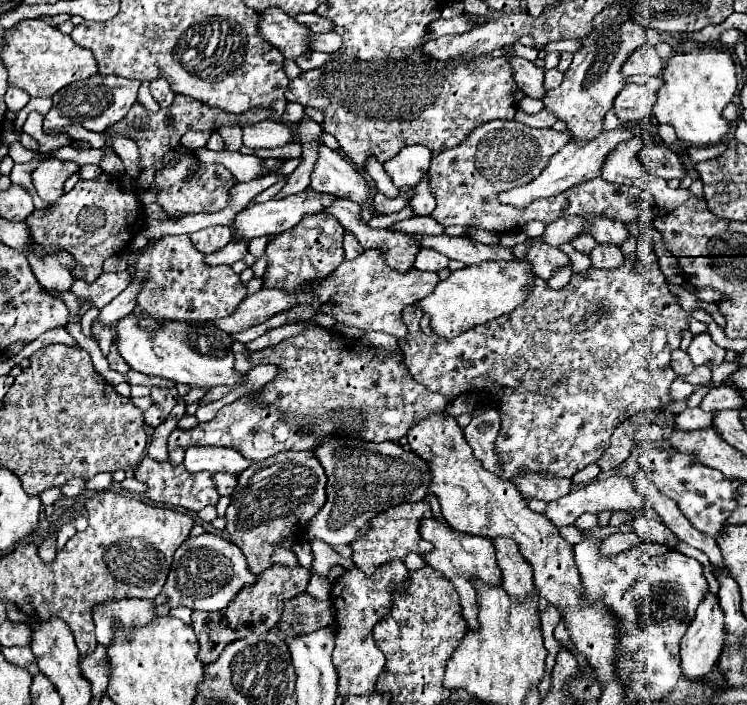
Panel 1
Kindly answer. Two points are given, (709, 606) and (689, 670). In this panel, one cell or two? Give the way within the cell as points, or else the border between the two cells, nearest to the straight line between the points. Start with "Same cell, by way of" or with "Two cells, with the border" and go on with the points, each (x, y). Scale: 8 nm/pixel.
Same cell, by way of (706, 620), (706, 642)

